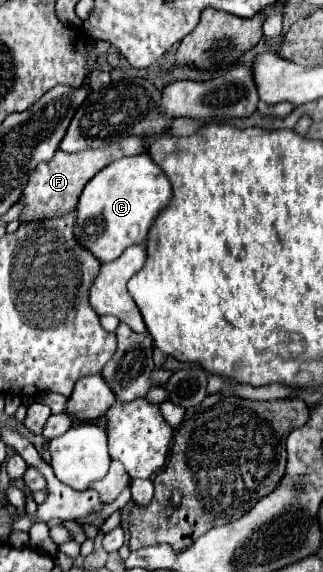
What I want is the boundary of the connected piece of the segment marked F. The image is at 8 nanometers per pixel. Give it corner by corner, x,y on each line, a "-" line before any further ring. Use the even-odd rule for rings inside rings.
140,136
122,138
112,146
104,146
96,150
80,150
76,154
64,154
62,150
56,150
52,160
36,166
32,178
28,178
28,182
24,184
24,196
20,198
20,202
24,204
20,214
20,224
36,222
40,218
56,218
56,216
64,216
66,212
72,212
78,204
82,188
90,178
94,178
102,168
106,168
114,160
120,160
124,156
136,156
140,152
144,152
144,138

